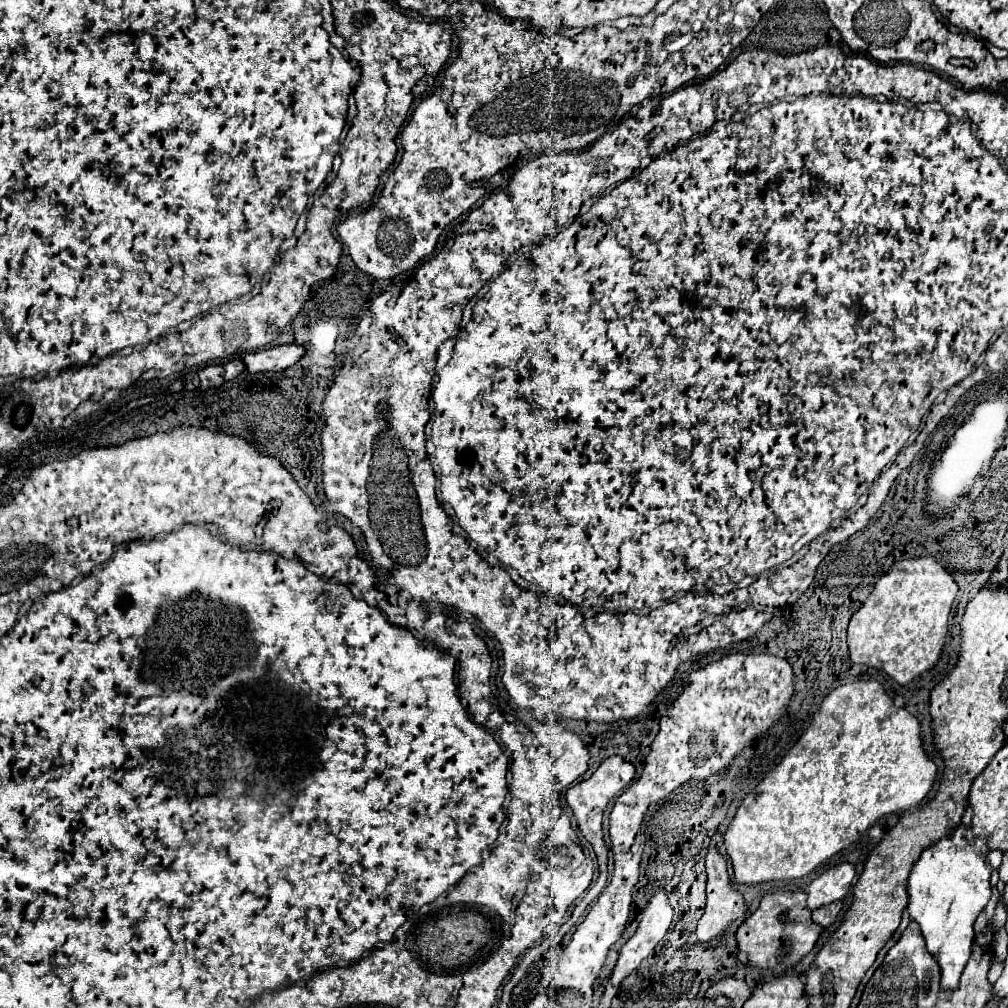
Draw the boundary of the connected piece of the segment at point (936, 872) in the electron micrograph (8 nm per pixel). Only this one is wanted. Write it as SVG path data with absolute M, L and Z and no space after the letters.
M959 826L953 834L929 846L915 862L909 876L909 906L911 920L919 924L927 952L941 966L941 990L955 990L961 972L971 958L973 926L977 916L989 902L991 870L985 864L987 842L977 838L969 828Z

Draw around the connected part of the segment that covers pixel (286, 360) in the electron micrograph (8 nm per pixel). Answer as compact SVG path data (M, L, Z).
M297 344L275 346L243 356L243 362L249 372L281 372L305 356L305 348Z

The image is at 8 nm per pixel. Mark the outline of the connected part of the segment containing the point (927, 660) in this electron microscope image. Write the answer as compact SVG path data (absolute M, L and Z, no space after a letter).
M911 558L893 564L891 570L875 584L863 606L851 616L847 632L851 660L887 672L899 684L909 684L925 670L931 670L943 654L949 632L949 612L957 590L959 588L951 574L933 558Z

